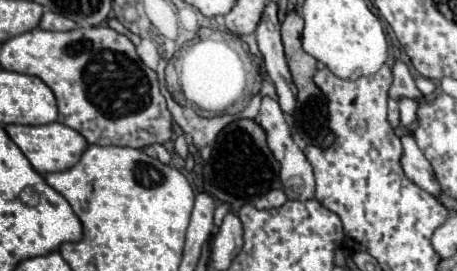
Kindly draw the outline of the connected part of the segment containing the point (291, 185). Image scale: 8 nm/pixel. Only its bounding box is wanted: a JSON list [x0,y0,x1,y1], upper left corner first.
[257,97,315,201]

